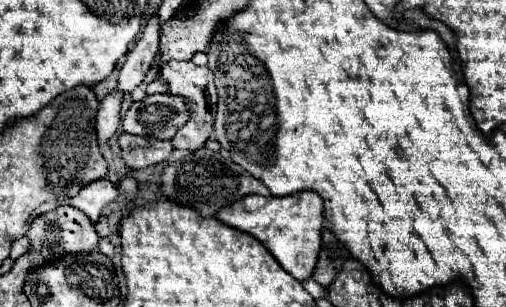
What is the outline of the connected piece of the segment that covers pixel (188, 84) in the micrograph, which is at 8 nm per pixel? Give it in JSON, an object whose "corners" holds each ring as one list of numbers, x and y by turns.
{"corners":[[171,60,171,62,163,62,157,78,167,82,169,94,187,98,185,102,187,102,187,110,189,110,189,120,171,138,173,148,183,148,183,150,201,148,205,144,205,140,213,136,213,118,215,118,215,106,217,106,217,90,215,90,209,68,195,66,193,62,187,62,187,60]]}

